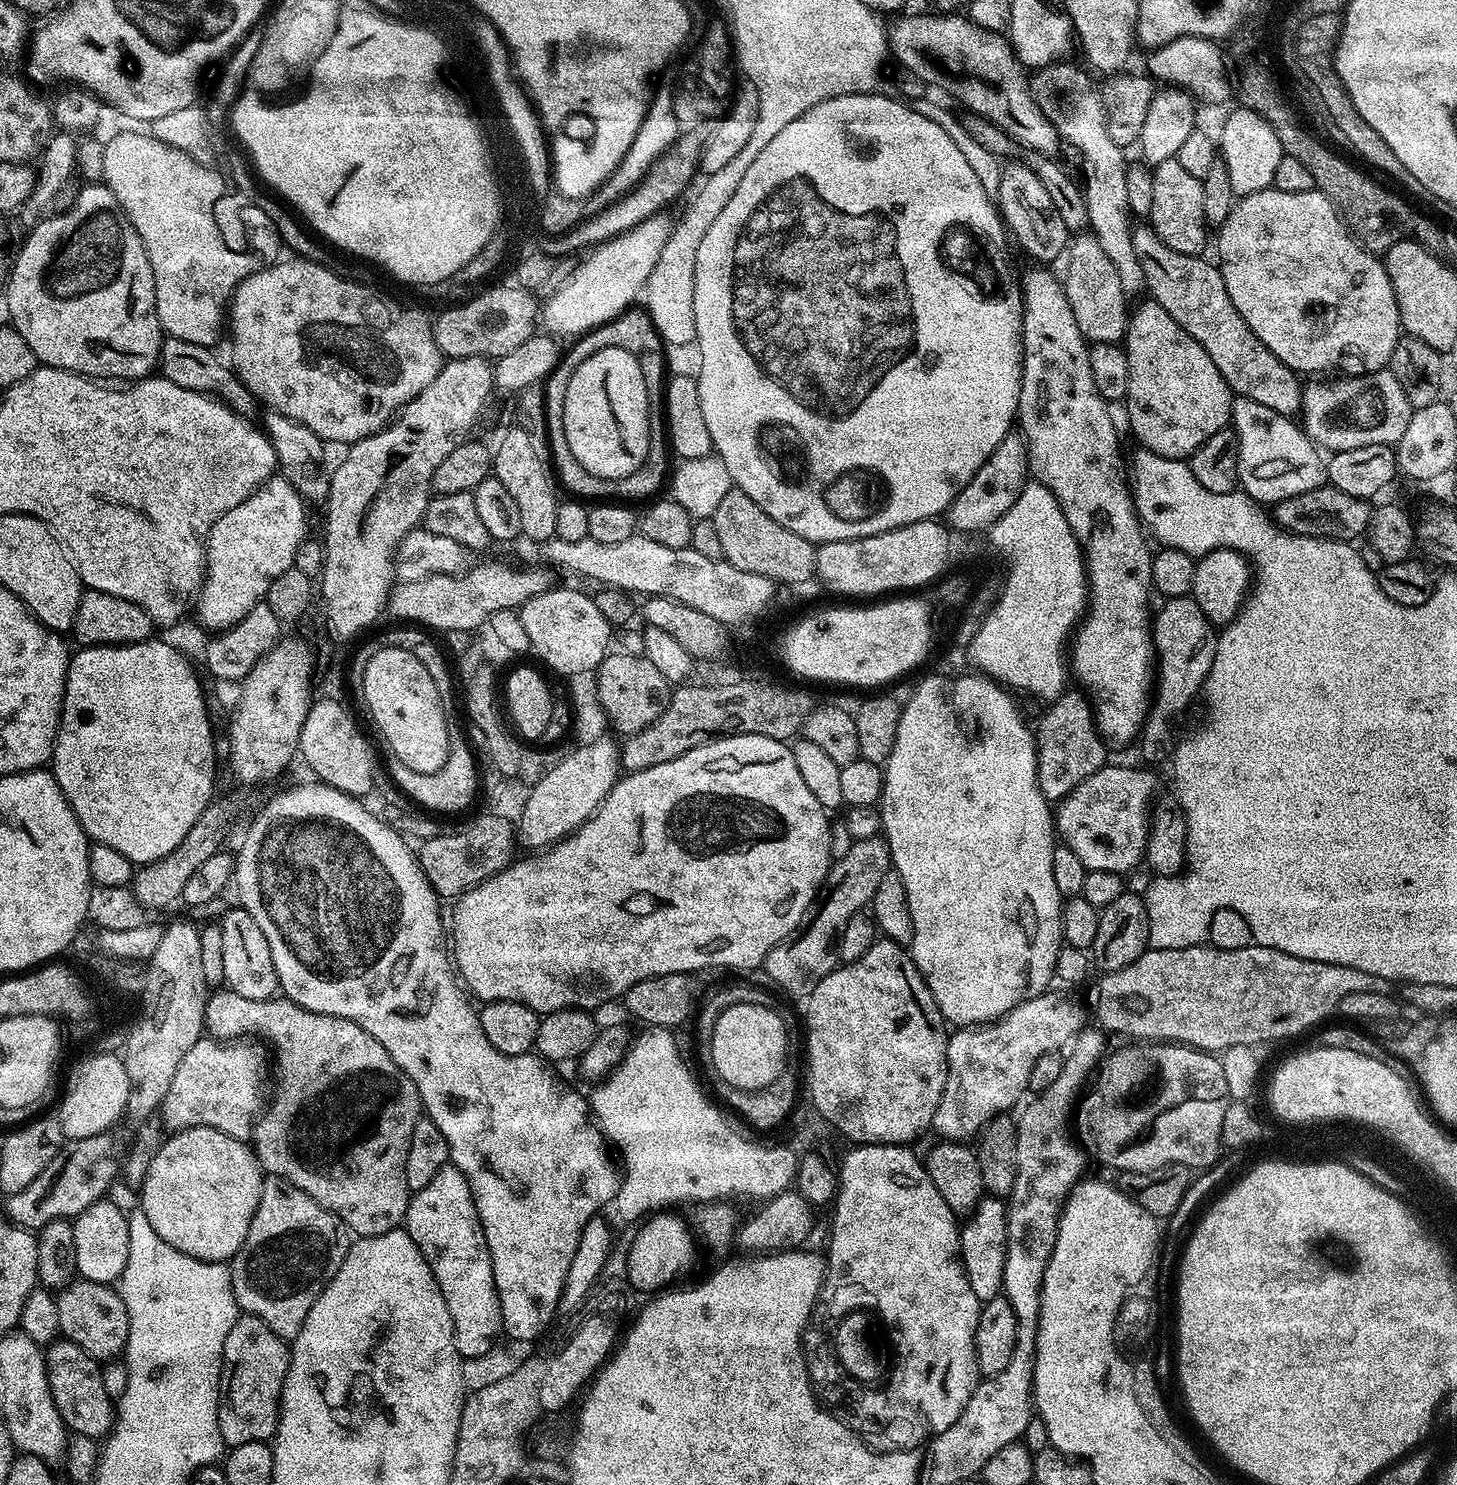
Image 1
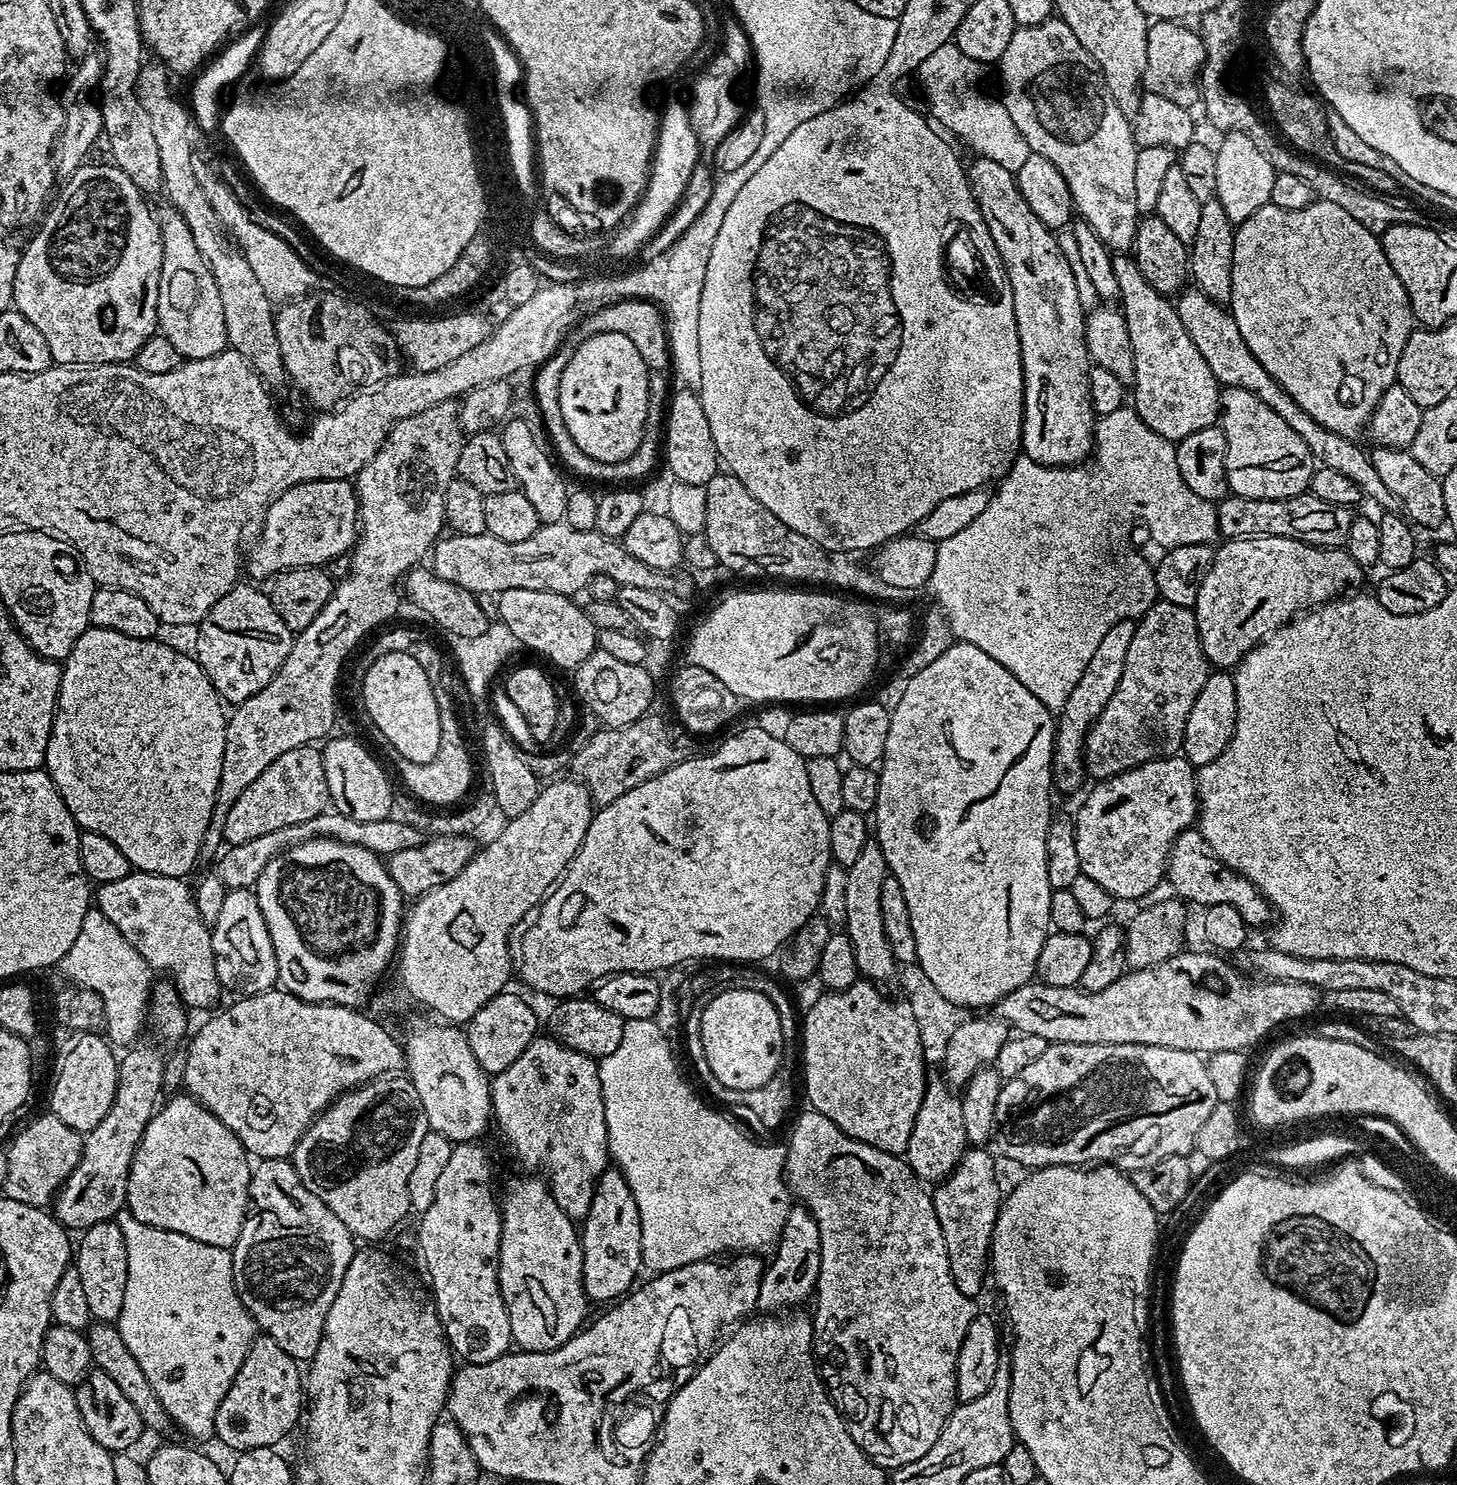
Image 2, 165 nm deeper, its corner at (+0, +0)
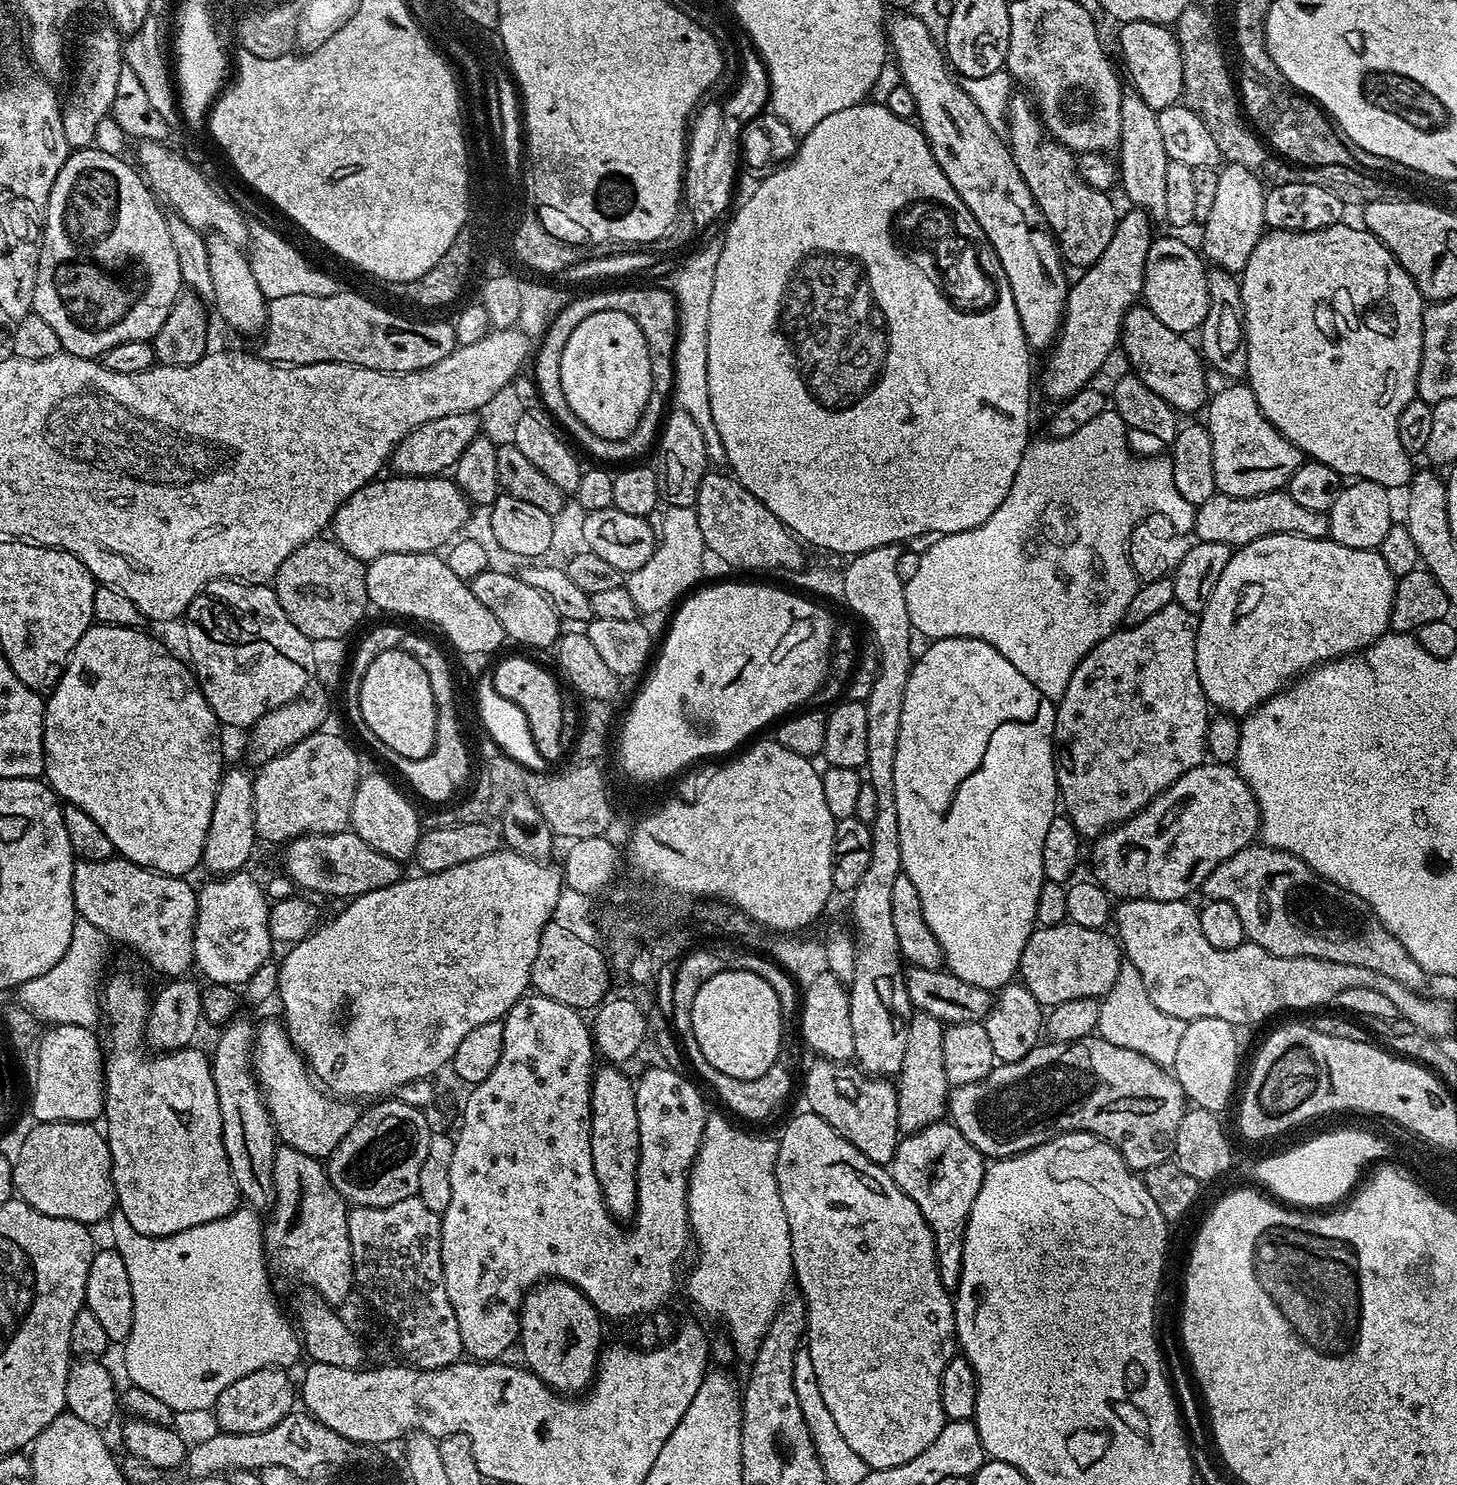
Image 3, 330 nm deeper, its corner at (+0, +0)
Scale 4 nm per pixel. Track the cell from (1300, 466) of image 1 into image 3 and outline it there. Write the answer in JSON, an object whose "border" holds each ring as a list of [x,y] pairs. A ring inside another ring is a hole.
{"border":[[[1244,382],[1229,383],[1221,392],[1213,391],[1206,404],[1206,427],[1214,446],[1214,478],[1219,491],[1228,496],[1257,496],[1279,492],[1302,462],[1300,449],[1267,420]]]}

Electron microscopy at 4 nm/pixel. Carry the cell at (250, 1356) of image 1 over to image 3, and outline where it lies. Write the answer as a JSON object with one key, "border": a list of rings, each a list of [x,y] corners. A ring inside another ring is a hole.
{"border":[[[263,1368],[254,1370],[254,1374],[246,1374],[246,1378],[238,1378],[238,1382],[230,1382],[222,1394],[218,1394],[214,1415],[220,1425],[219,1431],[233,1432],[234,1434],[258,1434],[268,1430],[275,1423],[293,1411],[297,1403],[298,1392],[294,1387],[294,1380],[288,1377],[289,1373],[283,1368]]]}

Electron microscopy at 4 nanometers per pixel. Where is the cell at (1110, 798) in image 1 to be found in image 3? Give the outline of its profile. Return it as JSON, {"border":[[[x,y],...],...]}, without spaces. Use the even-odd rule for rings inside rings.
{"border":[[[1205,762],[1186,770],[1162,794],[1158,794],[1138,814],[1109,828],[1095,841],[1092,860],[1096,863],[1094,879],[1113,897],[1125,900],[1188,900],[1191,892],[1199,893],[1206,878],[1226,858],[1238,854],[1257,839],[1260,830],[1260,807],[1231,763]]]}

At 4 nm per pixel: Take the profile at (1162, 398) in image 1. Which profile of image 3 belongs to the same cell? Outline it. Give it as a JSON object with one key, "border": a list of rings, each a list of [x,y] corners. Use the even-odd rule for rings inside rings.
{"border":[[[1013,95],[1008,106],[1006,143],[1012,150],[1012,161],[1018,166],[1026,186],[1030,186],[1030,194],[1038,202],[1045,225],[1056,237],[1061,257],[1072,259],[1077,269],[1083,270],[1102,258],[1102,250],[1110,246],[1118,211],[1107,191],[1092,188],[1084,181],[1072,149],[1048,135],[1033,101],[1024,96]]]}

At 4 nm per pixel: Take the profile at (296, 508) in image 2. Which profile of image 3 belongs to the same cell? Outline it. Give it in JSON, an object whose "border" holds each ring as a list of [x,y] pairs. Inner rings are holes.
{"border":[[[399,474],[391,478],[393,480],[377,478],[362,486],[350,494],[350,498],[346,498],[332,516],[331,535],[336,543],[354,554],[354,558],[367,562],[395,552],[436,552],[456,536],[456,531],[459,533],[465,527],[470,517],[470,502],[455,479],[443,475]]]}

